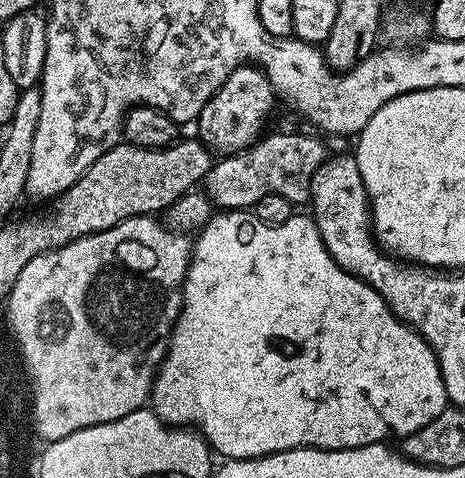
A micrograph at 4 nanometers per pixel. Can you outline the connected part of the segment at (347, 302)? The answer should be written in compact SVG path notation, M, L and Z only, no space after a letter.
M223 209L218 213L212 214L210 221L194 236L191 249L191 263L187 266L187 276L183 282L183 308L179 311L179 319L175 323L175 328L171 331L171 342L167 344L167 355L163 358L163 364L159 366L159 370L155 372L155 382L151 384L149 403L156 417L162 423L176 429L194 429L198 431L207 440L207 444L210 445L212 452L216 456L223 455L222 458L224 460L229 460L259 459L262 455L272 455L278 451L288 451L298 447L316 447L322 451L340 451L341 449L357 449L358 447L382 443L391 439L402 441L405 437L417 433L417 429L425 429L425 425L429 425L429 421L433 421L433 417L441 417L441 413L449 405L449 400L445 393L445 381L441 377L441 369L433 349L408 323L403 323L392 313L389 305L385 305L383 298L373 288L365 285L365 281L353 277L353 273L347 273L341 265L337 265L337 261L333 261L329 249L325 249L325 241L321 239L321 233L310 214L304 213L304 215L299 215L299 213L292 213L289 221L281 221L281 225L265 225L265 221L261 221L250 210L228 211Z

